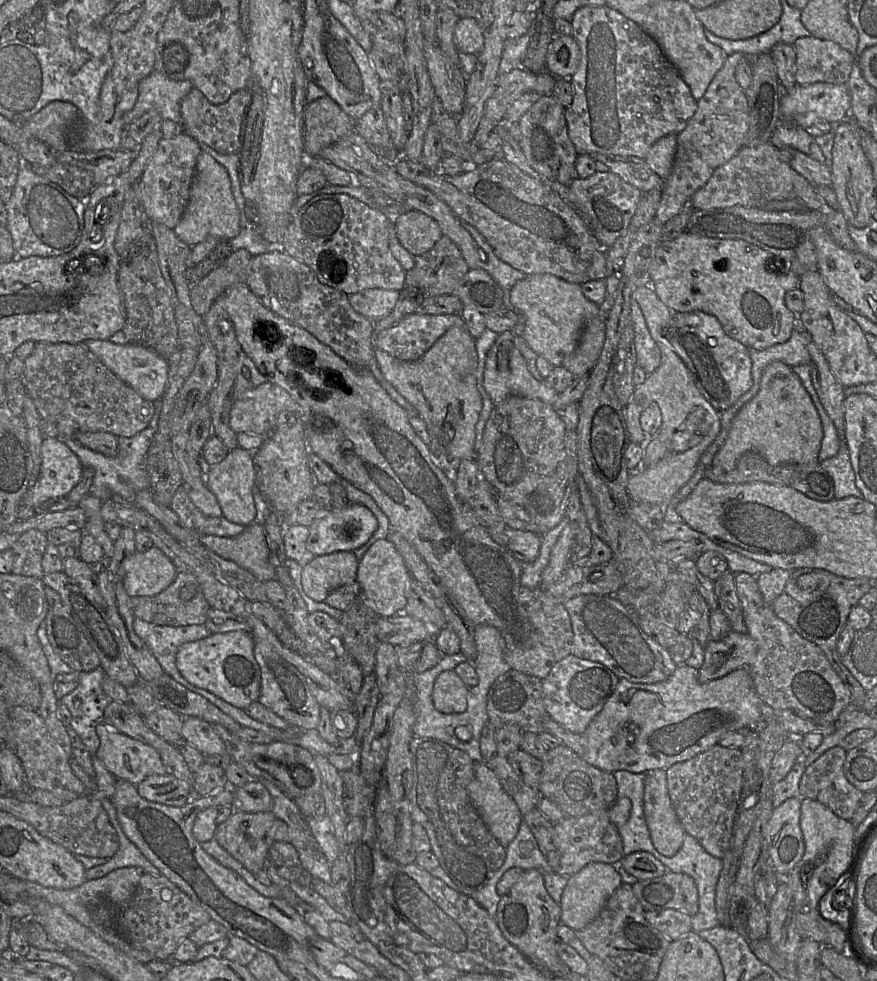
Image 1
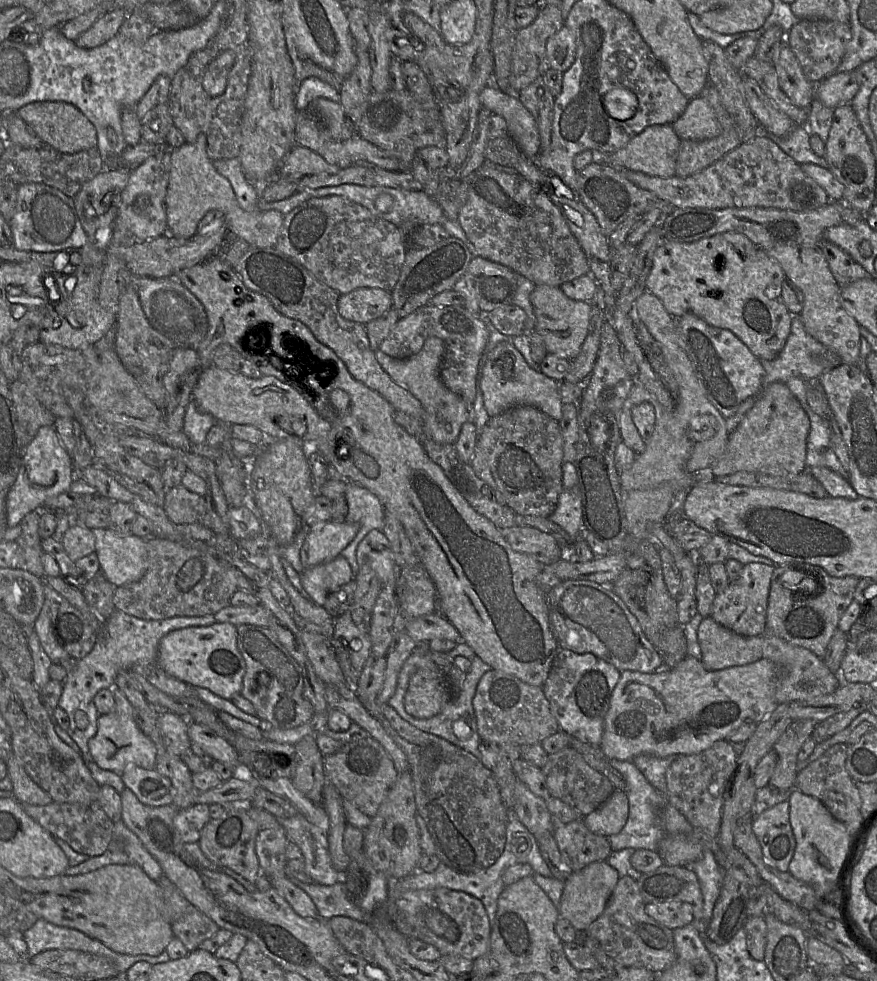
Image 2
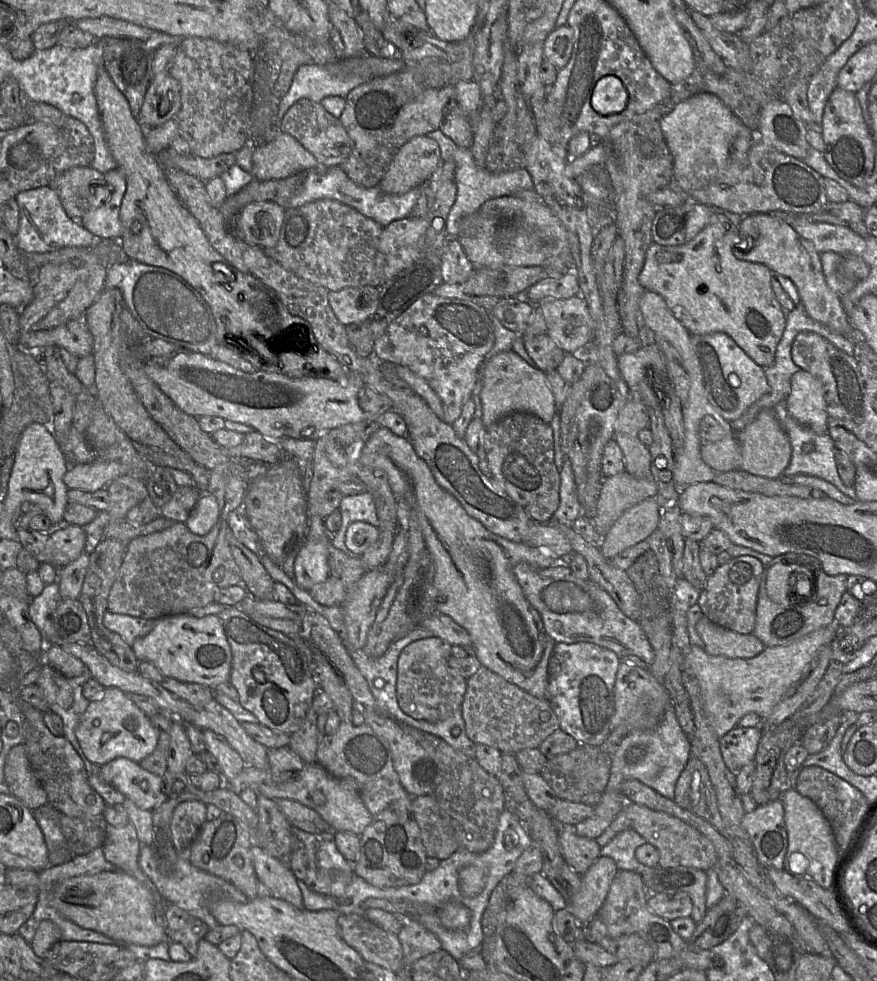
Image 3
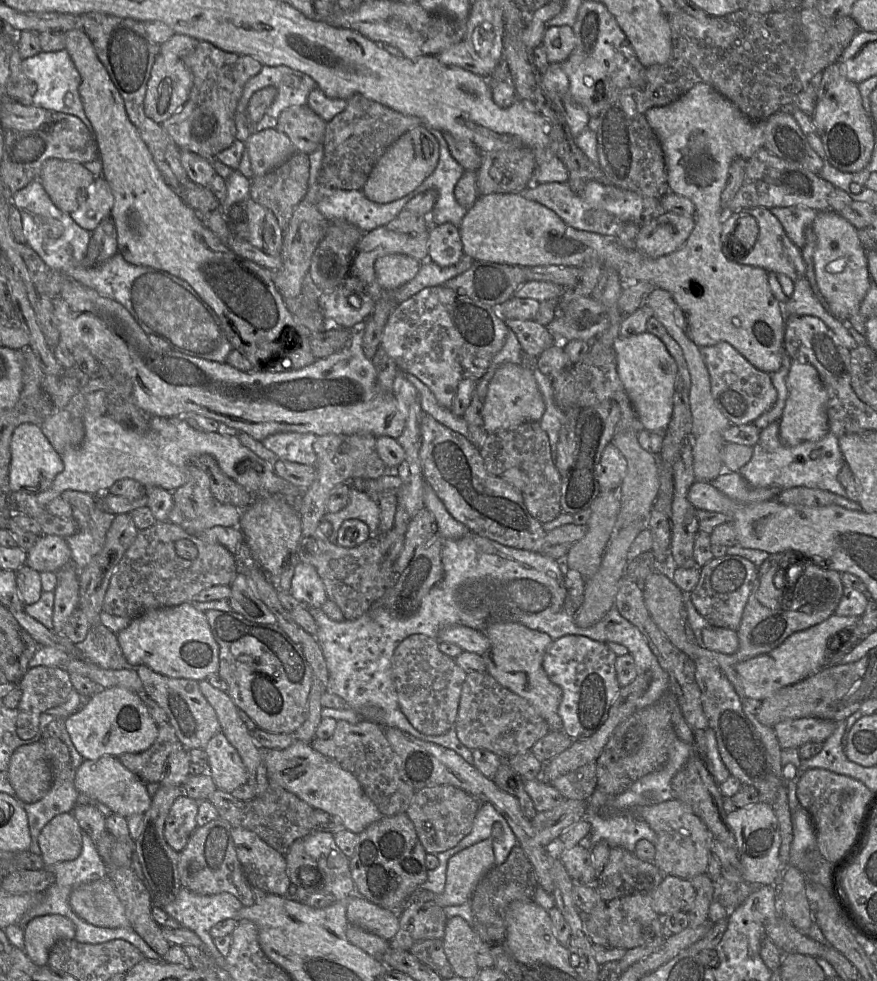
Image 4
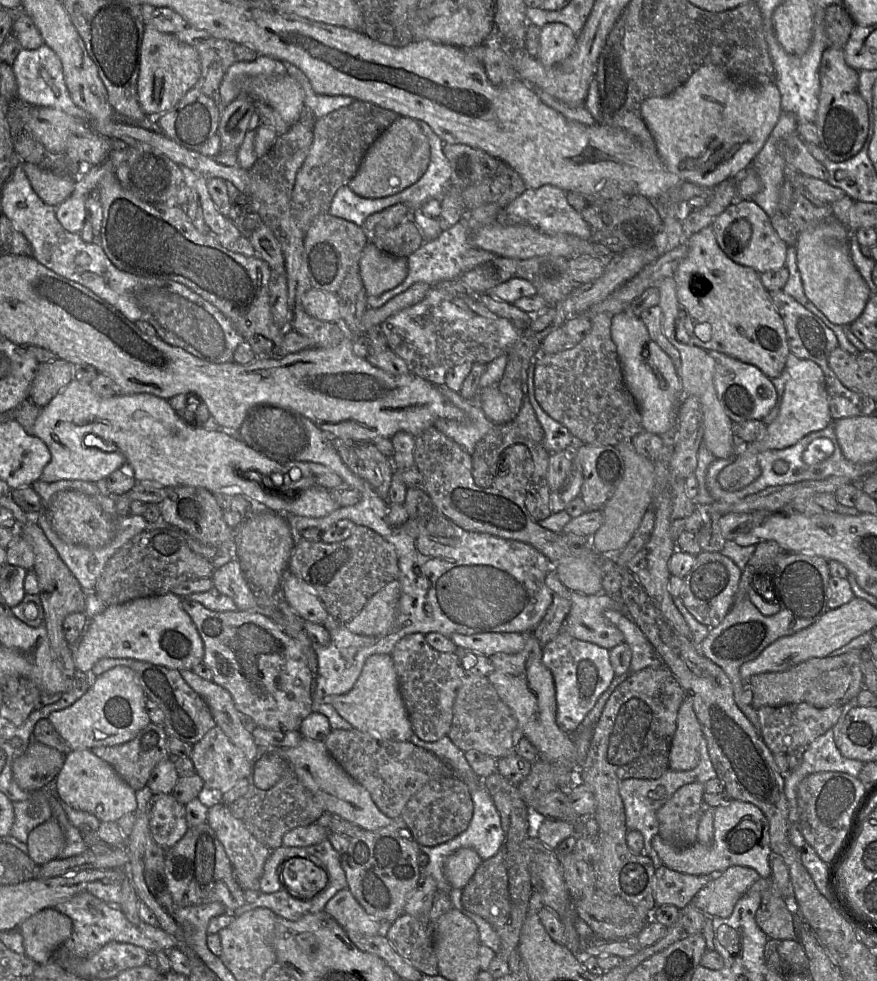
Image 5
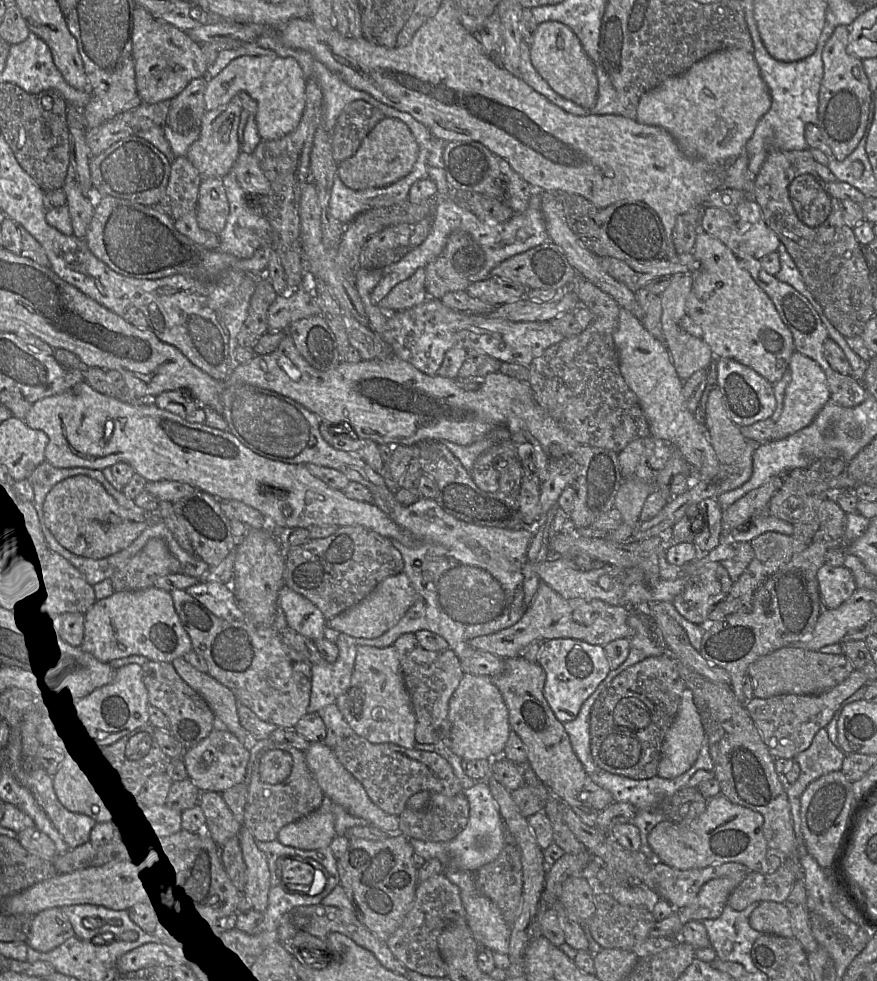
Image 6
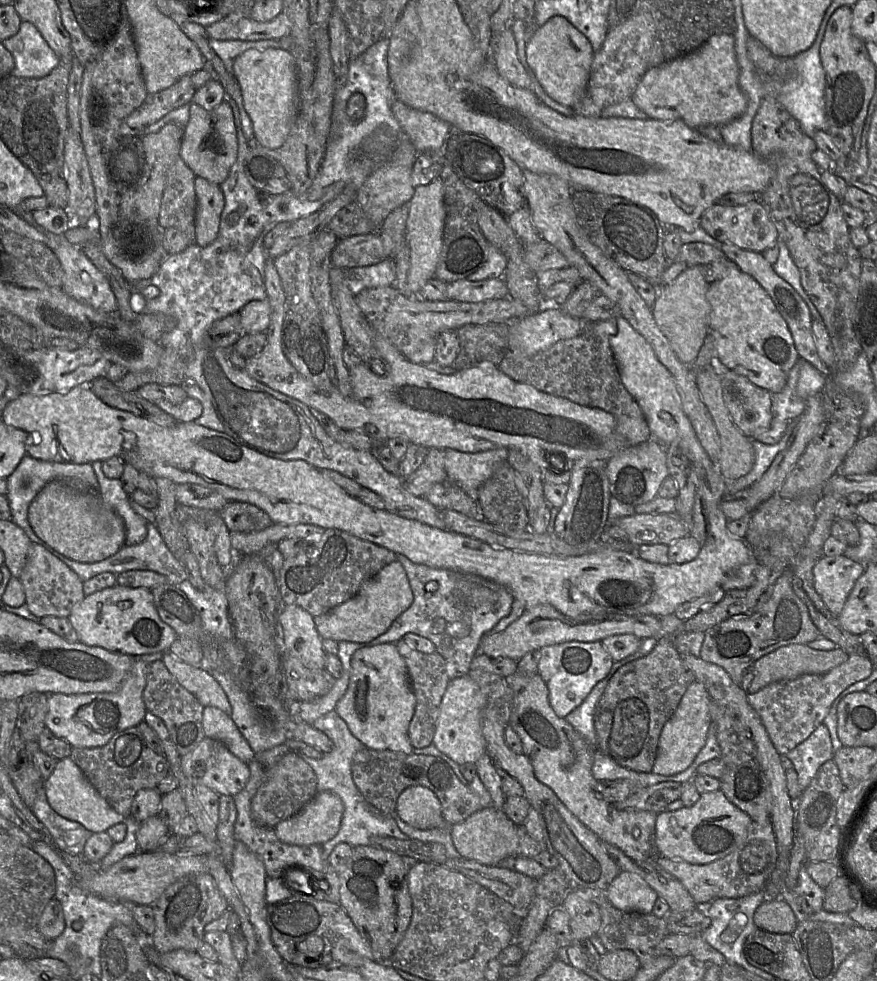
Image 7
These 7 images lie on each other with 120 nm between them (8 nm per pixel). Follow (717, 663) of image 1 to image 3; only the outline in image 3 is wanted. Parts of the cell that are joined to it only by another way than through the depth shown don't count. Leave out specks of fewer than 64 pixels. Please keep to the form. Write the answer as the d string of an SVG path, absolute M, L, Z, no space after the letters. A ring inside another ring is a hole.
M706 616L696 623L696 631L709 655L749 659L759 655L766 646L753 634L741 634L721 627Z

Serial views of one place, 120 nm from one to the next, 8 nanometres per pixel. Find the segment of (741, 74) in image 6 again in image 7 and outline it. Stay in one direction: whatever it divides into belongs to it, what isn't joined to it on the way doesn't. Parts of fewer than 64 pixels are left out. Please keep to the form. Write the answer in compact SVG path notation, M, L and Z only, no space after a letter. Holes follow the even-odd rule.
M714 35L696 50L649 69L631 99L650 119L681 120L694 130L703 125L722 126L740 117L747 98L739 87L734 37Z

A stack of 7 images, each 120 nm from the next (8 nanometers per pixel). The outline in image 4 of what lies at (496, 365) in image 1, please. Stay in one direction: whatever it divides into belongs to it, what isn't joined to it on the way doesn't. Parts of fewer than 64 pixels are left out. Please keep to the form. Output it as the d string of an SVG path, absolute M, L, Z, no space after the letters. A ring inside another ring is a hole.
M505 363L497 368L483 401L483 422L487 434L514 429L526 422L539 422L545 412L544 398L538 388L533 368Z

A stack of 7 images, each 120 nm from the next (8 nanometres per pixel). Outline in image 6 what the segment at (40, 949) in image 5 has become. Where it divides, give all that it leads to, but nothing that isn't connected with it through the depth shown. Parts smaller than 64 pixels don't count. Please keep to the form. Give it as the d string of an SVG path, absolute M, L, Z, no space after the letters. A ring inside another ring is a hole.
M50 908L35 915L26 943L36 951L49 952L73 935L72 925L61 909Z

